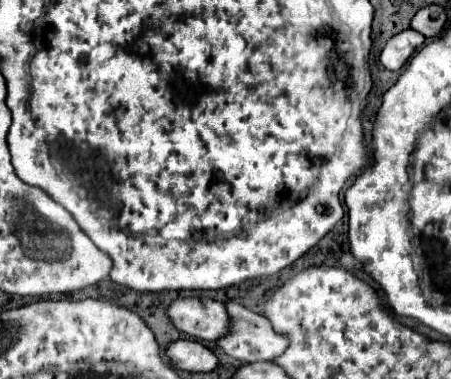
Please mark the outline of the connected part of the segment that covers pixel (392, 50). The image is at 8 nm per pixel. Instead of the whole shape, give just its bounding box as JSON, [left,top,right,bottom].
[380,29,426,71]

